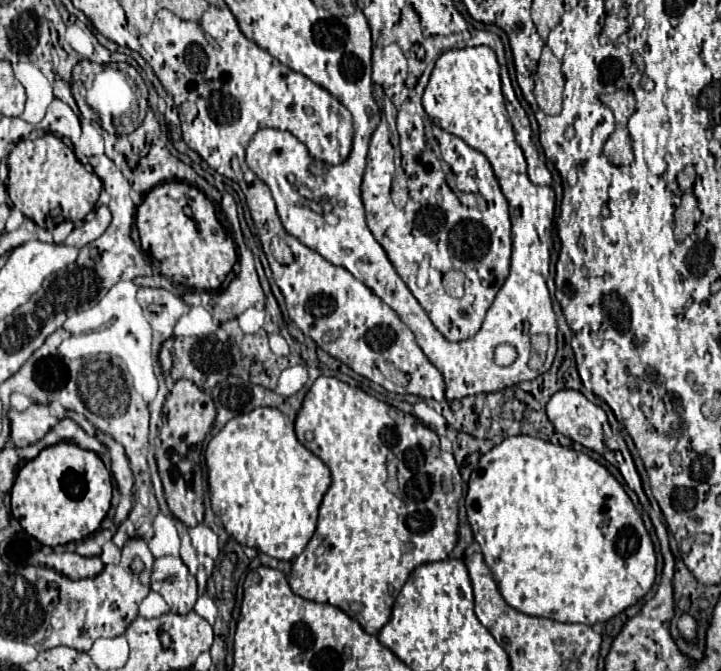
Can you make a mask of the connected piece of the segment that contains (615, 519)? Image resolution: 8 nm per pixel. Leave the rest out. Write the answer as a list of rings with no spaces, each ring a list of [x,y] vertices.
[[[523,434],[507,436],[501,444],[493,446],[489,452],[485,452],[481,456],[477,468],[471,472],[469,488],[467,488],[467,496],[465,496],[465,508],[467,508],[469,524],[473,528],[473,536],[481,546],[481,552],[485,556],[487,566],[493,572],[499,592],[503,594],[503,598],[509,606],[513,606],[515,610],[519,610],[523,614],[543,616],[543,618],[551,618],[557,622],[581,622],[581,624],[593,626],[593,624],[605,622],[605,620],[621,614],[625,608],[633,606],[639,598],[643,598],[651,590],[651,586],[655,582],[655,562],[657,562],[655,548],[649,538],[649,532],[643,526],[641,514],[633,506],[625,488],[609,474],[609,470],[605,466],[601,466],[587,454],[577,452],[573,448],[563,448],[559,444],[551,444],[541,438],[523,436]]]

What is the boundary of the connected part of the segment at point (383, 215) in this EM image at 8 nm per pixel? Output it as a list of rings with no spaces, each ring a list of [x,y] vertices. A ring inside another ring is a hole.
[[[377,46],[373,48],[373,88],[375,88],[375,100],[381,106],[381,94],[385,94],[385,90],[395,90],[401,92],[403,96],[411,96],[409,104],[397,104],[397,130],[400,138],[400,150],[402,155],[403,168],[406,174],[409,174],[409,184],[411,182],[421,182],[421,186],[417,186],[417,190],[413,190],[413,202],[407,202],[403,210],[395,208],[395,204],[391,202],[389,196],[389,184],[393,180],[395,174],[395,164],[393,164],[393,156],[395,150],[389,142],[389,126],[385,116],[381,116],[381,122],[377,126],[377,130],[372,135],[369,150],[367,154],[367,164],[363,174],[363,204],[365,204],[365,212],[367,212],[367,226],[373,232],[375,240],[383,246],[383,250],[387,252],[389,260],[393,262],[397,274],[401,276],[401,280],[409,286],[409,290],[413,292],[413,296],[419,300],[419,304],[423,306],[423,310],[429,314],[431,322],[435,324],[435,328],[451,342],[461,342],[467,340],[471,336],[475,336],[481,328],[481,322],[489,310],[489,306],[495,300],[495,294],[499,292],[499,288],[503,286],[505,278],[509,276],[509,262],[511,262],[511,220],[509,220],[509,210],[507,210],[507,200],[497,198],[497,178],[495,174],[487,174],[487,158],[481,156],[475,148],[467,146],[461,138],[455,138],[453,134],[441,134],[439,138],[439,150],[441,150],[441,159],[439,153],[433,149],[431,142],[435,140],[432,134],[432,127],[425,127],[426,118],[423,117],[422,96],[426,88],[432,65],[429,64],[422,74],[421,78],[413,88],[407,88],[405,78],[407,78],[407,58],[404,56],[395,56],[395,46]],[[413,153],[421,154],[421,161],[425,166],[429,166],[431,162],[431,172],[419,170],[423,168],[423,164],[416,170],[409,170],[409,159]],[[447,270],[461,270],[467,276],[465,282],[465,294],[461,298],[453,298],[445,292],[441,278]]]

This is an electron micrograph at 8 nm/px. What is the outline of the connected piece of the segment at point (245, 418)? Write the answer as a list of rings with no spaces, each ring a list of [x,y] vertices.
[[[257,408],[229,420],[207,444],[205,462],[209,470],[211,508],[239,544],[257,548],[259,552],[279,560],[293,560],[301,550],[305,550],[315,532],[317,510],[331,484],[331,472],[297,440],[293,424],[283,412],[277,408]]]

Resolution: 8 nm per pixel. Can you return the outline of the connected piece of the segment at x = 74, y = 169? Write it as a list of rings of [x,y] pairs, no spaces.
[[[53,134],[17,142],[17,146],[7,156],[7,164],[7,192],[13,206],[31,218],[37,226],[47,230],[61,222],[81,222],[95,208],[103,190],[101,180],[93,172],[87,172],[73,150]]]

